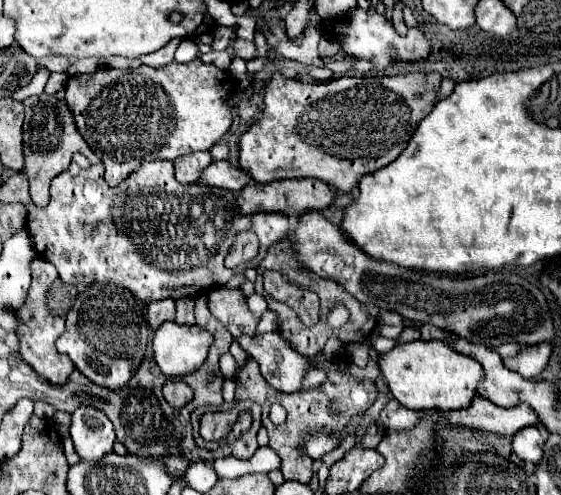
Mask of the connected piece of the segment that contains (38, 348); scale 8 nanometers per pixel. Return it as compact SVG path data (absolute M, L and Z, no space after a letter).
M34 257L32 259L32 285L28 289L26 301L22 303L20 309L16 309L16 317L18 317L18 341L20 341L20 355L22 359L46 381L54 383L54 385L62 385L68 381L70 373L74 371L74 365L70 361L70 357L64 357L64 353L56 351L54 341L64 333L64 319L60 315L52 315L46 303L46 293L50 289L50 285L58 279L58 271L54 269L52 263Z

